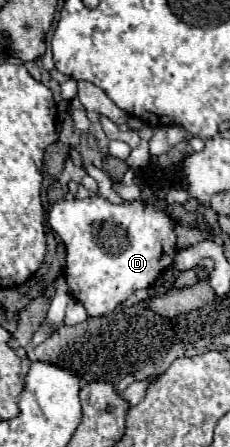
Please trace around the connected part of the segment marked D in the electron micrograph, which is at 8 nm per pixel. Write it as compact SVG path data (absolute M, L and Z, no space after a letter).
M138 181L140 185L140 199L112 203L100 195L86 197L86 199L62 199L54 203L52 211L48 213L50 227L60 235L66 245L66 271L64 277L72 289L72 295L86 307L88 315L106 315L114 311L120 303L124 303L134 291L146 289L160 277L162 269L168 269L178 251L178 235L174 229L174 221L166 213L162 205L150 203L152 189L148 183Z

